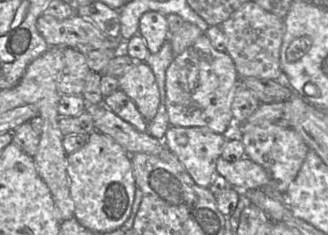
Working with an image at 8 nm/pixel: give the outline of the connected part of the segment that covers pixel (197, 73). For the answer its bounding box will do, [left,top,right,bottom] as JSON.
[165,34,239,135]

